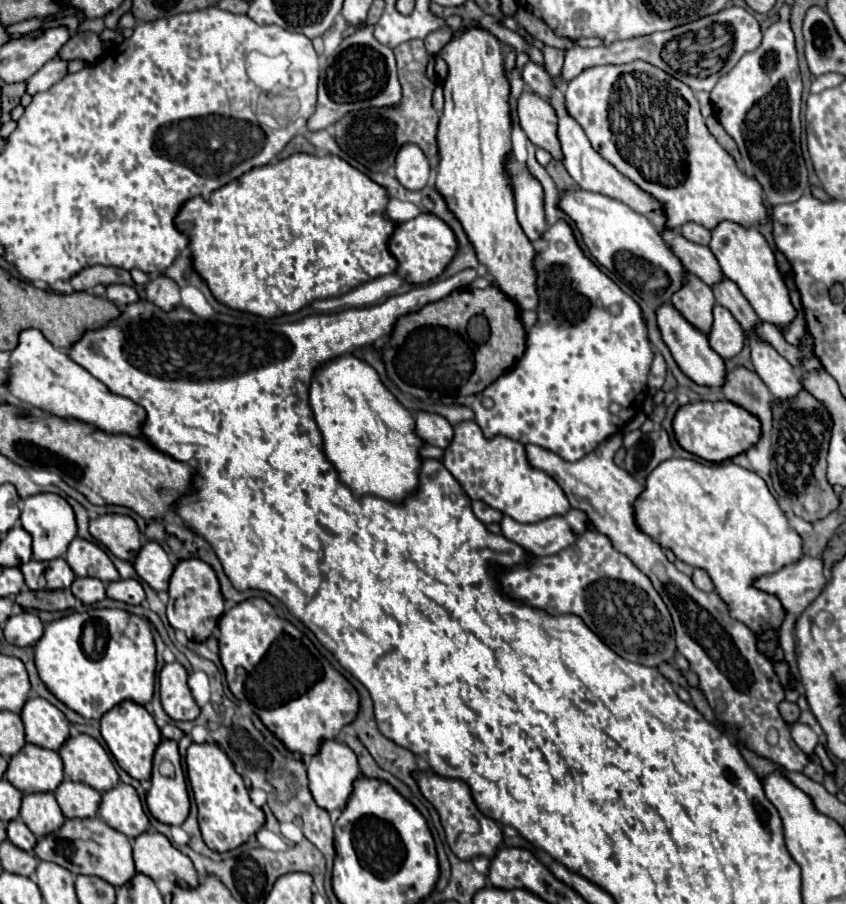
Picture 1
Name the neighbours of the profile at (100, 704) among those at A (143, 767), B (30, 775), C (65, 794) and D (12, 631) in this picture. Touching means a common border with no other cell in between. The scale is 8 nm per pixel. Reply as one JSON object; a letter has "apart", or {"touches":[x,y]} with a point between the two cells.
{"A":{"touches":[122,702]},"B":"apart","C":"apart","D":{"touches":[41,635]}}

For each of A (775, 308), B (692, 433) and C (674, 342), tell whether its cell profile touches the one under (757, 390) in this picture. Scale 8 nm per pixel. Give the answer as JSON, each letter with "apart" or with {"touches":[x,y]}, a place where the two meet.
{"A":"apart","B":{"touches":[747,412]},"C":{"touches":[724,380]}}

